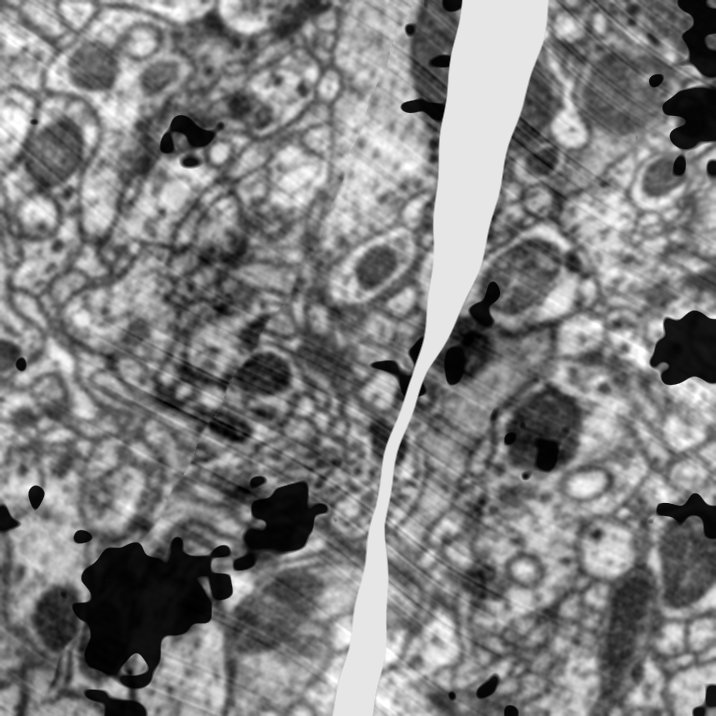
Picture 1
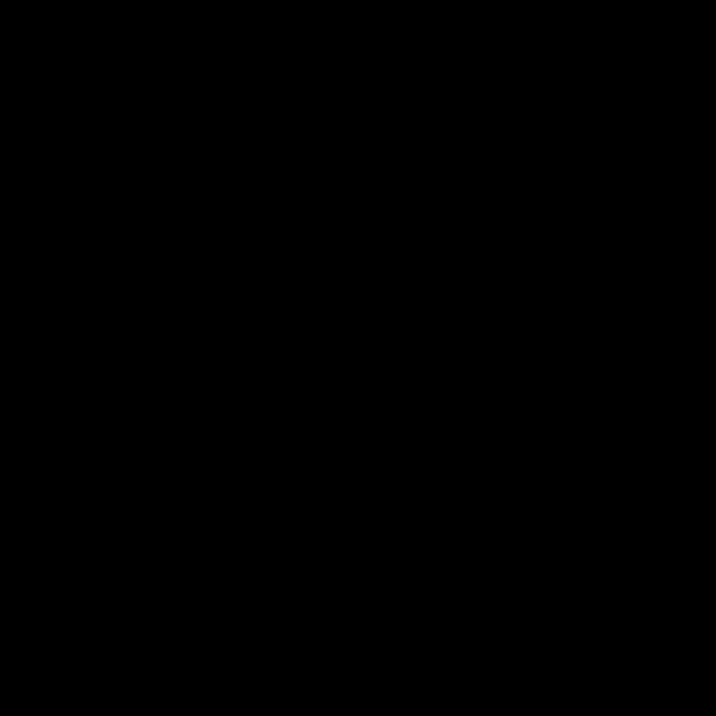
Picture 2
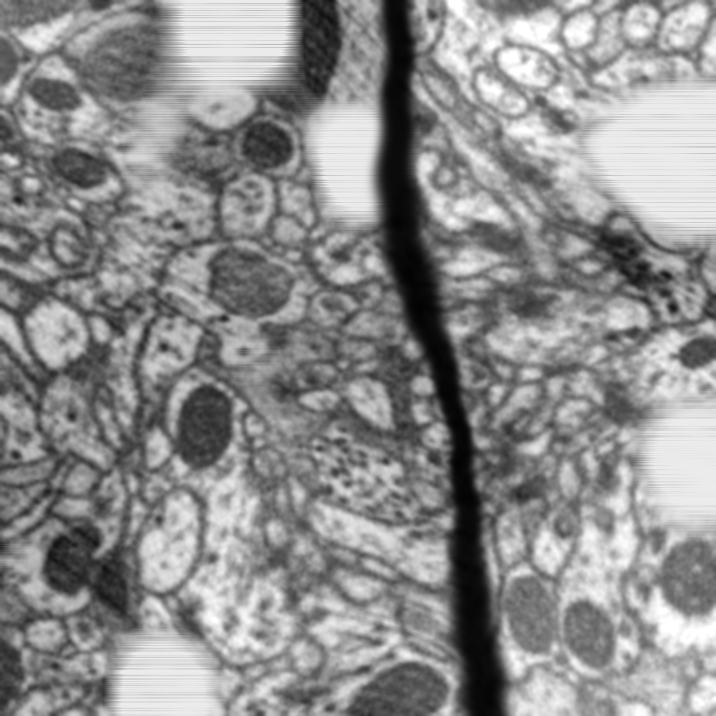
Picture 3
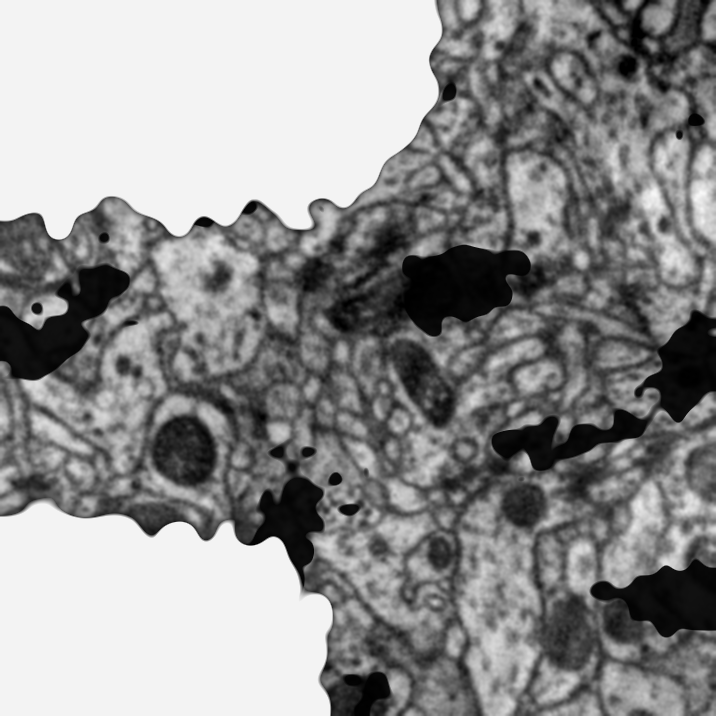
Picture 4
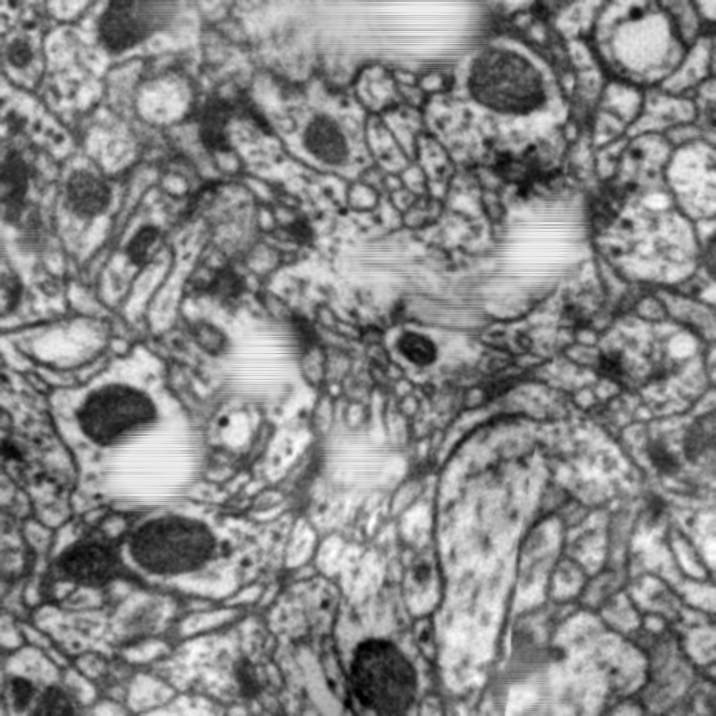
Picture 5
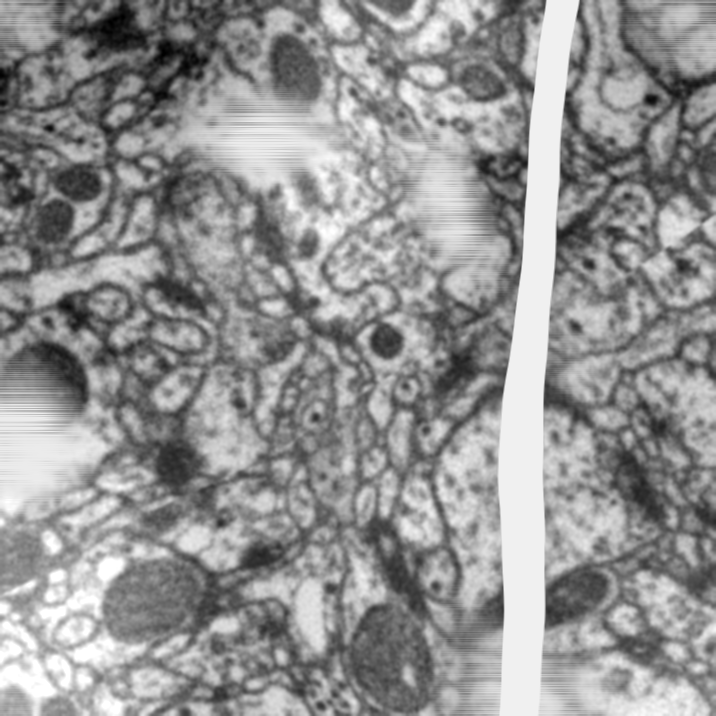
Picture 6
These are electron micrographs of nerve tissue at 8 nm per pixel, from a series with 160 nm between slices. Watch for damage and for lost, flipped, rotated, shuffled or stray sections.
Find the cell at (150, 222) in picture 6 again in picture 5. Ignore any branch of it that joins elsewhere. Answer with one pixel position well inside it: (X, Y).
(151, 276)

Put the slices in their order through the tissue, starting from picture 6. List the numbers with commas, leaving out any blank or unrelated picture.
6, 5, 4, 3, 1

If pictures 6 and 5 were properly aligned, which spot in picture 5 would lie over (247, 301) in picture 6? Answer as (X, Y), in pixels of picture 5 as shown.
(271, 291)

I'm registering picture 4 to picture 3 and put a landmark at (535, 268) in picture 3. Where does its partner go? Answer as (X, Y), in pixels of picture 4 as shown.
(564, 300)

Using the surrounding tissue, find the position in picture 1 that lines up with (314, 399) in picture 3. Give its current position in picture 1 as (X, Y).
(422, 424)

